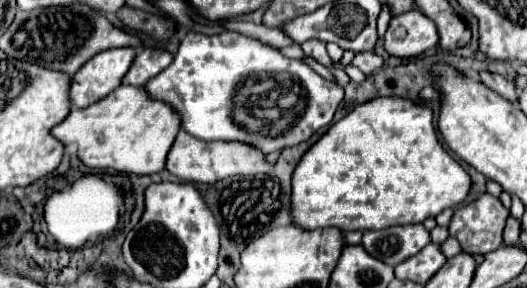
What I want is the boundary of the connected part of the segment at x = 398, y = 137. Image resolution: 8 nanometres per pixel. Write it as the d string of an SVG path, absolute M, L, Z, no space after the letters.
M377 97L357 105L341 121L333 123L301 157L293 171L291 217L293 225L305 231L323 227L337 227L341 233L377 231L393 225L423 223L427 217L461 203L469 189L469 175L437 141L429 107L401 97Z

